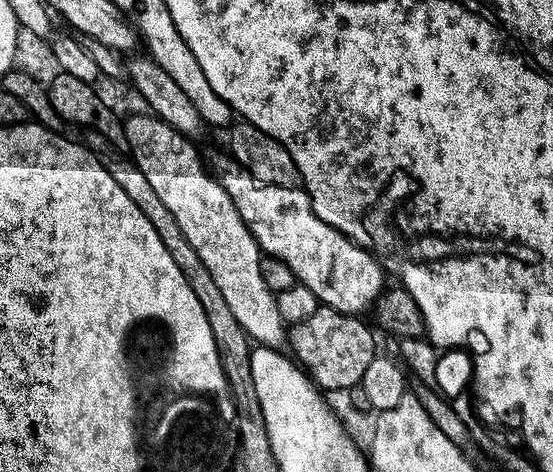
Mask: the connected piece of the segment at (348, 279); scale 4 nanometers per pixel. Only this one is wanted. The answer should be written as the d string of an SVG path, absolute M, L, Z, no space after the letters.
M231 156L214 159L210 162L210 170L222 188L226 188L226 196L234 200L238 216L242 216L246 228L250 228L261 251L269 258L282 260L282 264L290 264L290 272L294 272L297 283L310 288L317 303L357 316L363 315L375 303L386 286L385 271L377 255L318 220L307 190L295 186L265 186Z

